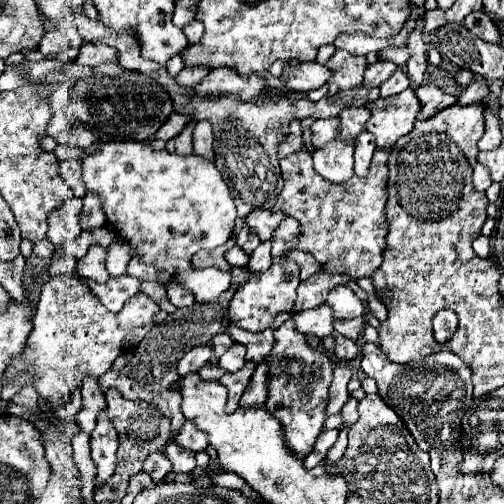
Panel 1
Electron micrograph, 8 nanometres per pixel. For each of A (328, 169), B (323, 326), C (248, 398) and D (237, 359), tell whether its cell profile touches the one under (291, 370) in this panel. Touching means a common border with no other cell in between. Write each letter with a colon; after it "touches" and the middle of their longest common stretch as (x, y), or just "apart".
A: apart
B: touches (296, 329)
C: touches (267, 381)
D: apart

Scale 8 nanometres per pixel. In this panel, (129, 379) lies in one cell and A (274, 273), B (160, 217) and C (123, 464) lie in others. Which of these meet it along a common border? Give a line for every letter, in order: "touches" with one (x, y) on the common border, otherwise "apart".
A: touches (228, 304)
B: touches (214, 299)
C: touches (147, 401)

